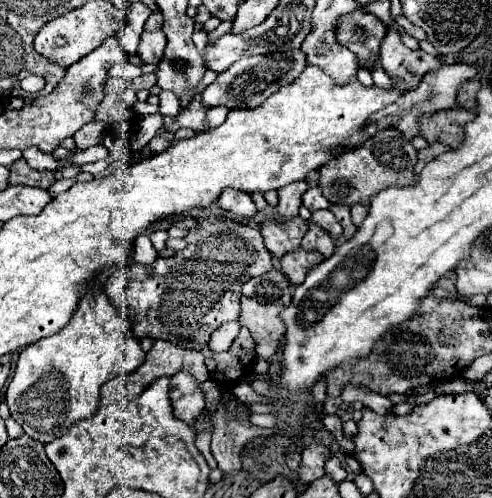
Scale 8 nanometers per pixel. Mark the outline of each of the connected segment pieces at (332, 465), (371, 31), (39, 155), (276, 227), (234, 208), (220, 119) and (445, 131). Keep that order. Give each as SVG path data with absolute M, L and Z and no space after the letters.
M331 456L331 458L325 462L325 474L329 474L335 482L345 480L345 476L347 476L347 472L343 470L343 466L341 466L341 462L339 462L337 456Z
M356 10L339 20L337 40L339 44L351 48L359 56L359 66L373 66L383 36L383 22L379 22L377 16L367 14L364 10Z
M27 148L23 150L23 158L27 160L27 164L35 170L57 170L61 166L59 160L55 160L51 154L39 152L37 148Z
M293 216L289 220L263 220L259 226L265 246L273 256L283 256L283 252L291 252L291 248L299 248L299 242L307 230L307 224L303 218Z
M225 188L223 194L219 196L217 204L219 204L223 210L233 212L235 218L251 218L251 216L257 212L251 194L249 194L249 192L241 192L241 190L237 190L237 188Z
M215 106L215 108L211 108L209 114L207 114L207 128L215 128L215 126L223 124L227 114L229 114L227 106Z
M449 108L433 112L431 116L419 116L419 134L429 142L443 142L447 146L459 146L463 140L463 124L473 120L475 112L465 108Z

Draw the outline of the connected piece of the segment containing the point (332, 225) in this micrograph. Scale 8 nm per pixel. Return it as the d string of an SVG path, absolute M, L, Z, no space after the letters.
M315 210L311 218L317 220L317 224L319 224L323 230L327 230L331 236L341 236L341 234L343 234L341 224L337 222L337 218L333 216L331 210Z

